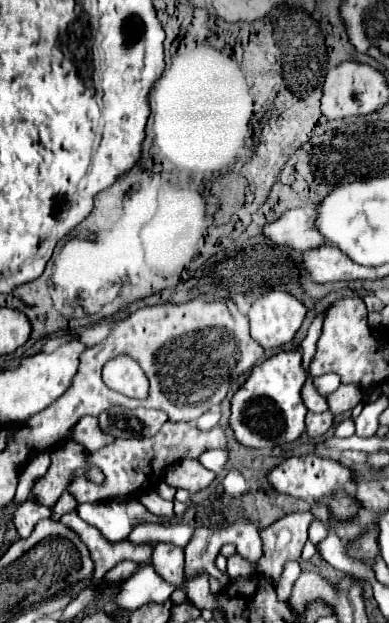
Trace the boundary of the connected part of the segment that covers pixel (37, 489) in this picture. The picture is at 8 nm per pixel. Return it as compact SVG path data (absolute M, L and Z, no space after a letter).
M69 440L66 443L52 451L51 467L33 486L31 497L34 496L37 503L41 505L47 505L47 507L55 505L55 501L59 499L59 493L65 491L75 467L85 468L87 478L91 481L101 479L101 470L87 463L85 448L75 441Z

